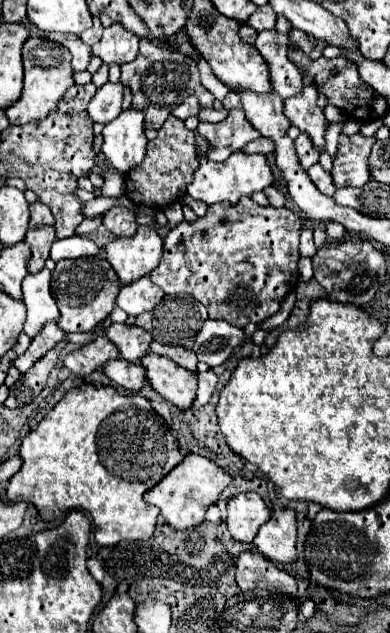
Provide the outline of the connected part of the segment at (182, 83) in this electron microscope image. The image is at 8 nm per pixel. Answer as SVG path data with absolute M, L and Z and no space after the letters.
M143 38L139 42L139 54L133 62L121 66L121 84L129 84L133 90L133 106L145 110L145 126L159 130L167 116L181 104L181 98L197 96L201 108L213 108L215 96L197 80L195 60L177 50L157 50L157 46Z

